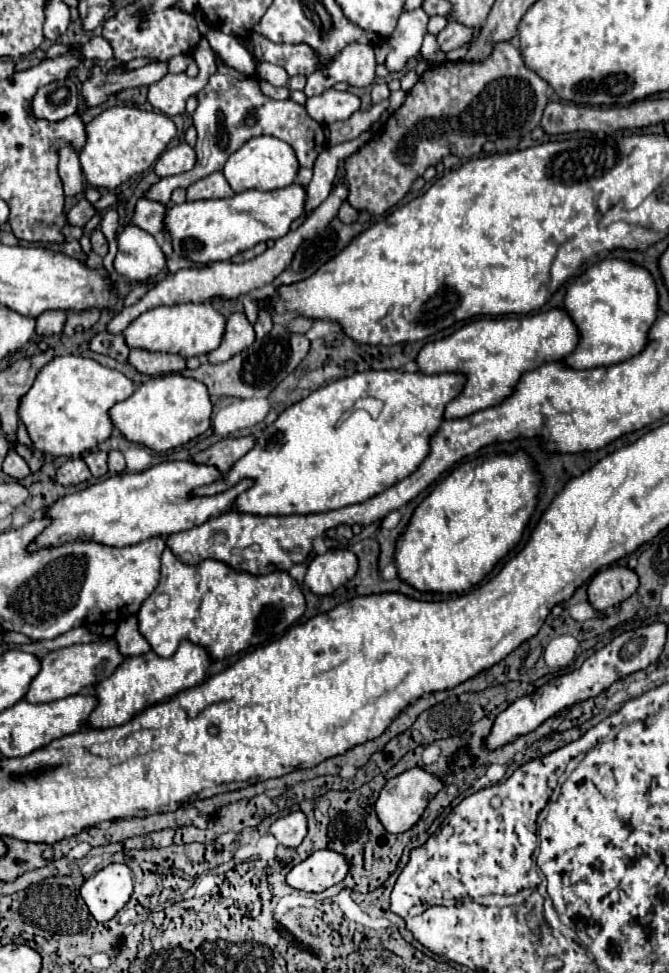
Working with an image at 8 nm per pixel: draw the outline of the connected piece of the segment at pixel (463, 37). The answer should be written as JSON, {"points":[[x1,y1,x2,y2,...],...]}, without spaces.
{"points":[[449,20,449,24,437,34,437,42,443,52,449,52,449,50,455,50,455,48,463,46,465,42,469,42,471,34,473,34,473,28,467,28,455,20]]}

